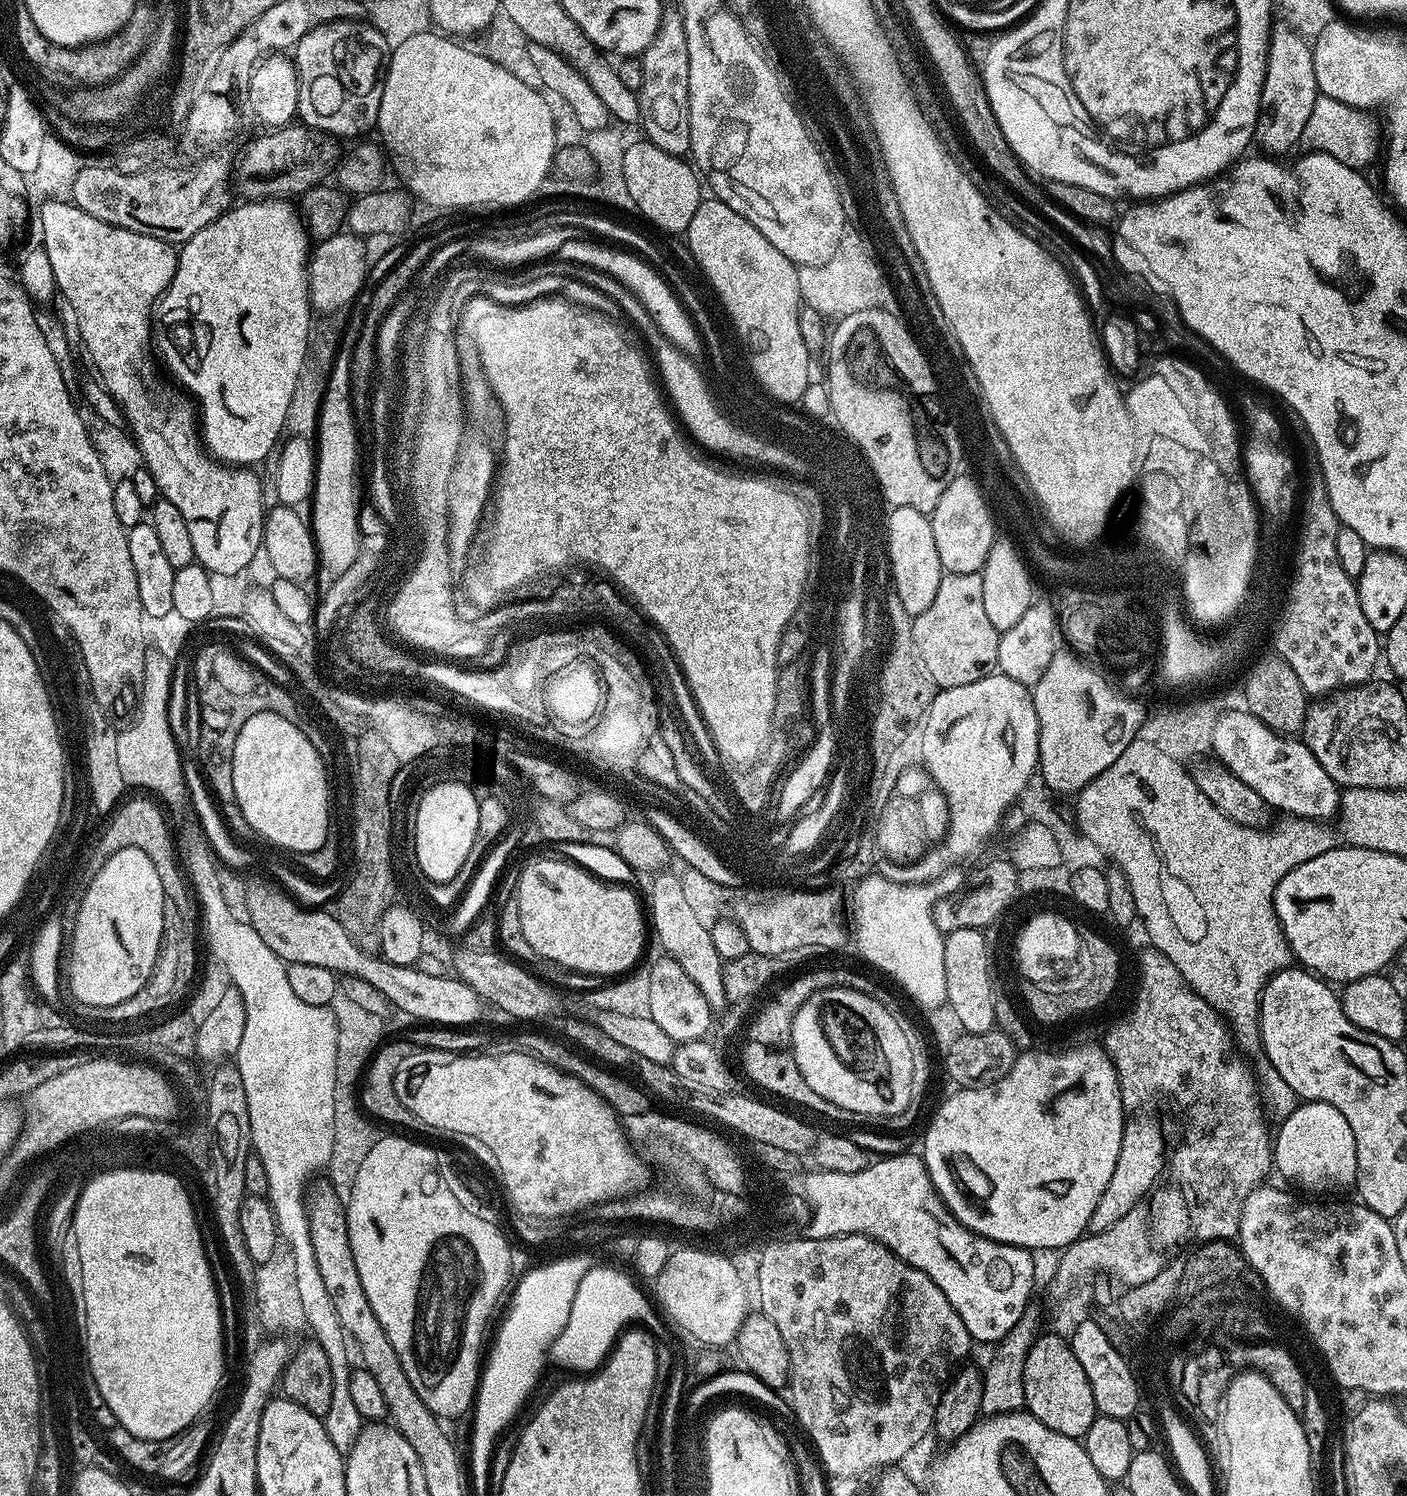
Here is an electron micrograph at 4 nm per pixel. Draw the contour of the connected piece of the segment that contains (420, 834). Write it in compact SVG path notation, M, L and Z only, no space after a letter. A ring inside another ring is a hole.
M442 781L419 793L416 824L418 863L434 882L446 883L456 876L460 870L458 858L474 846L479 828L480 800L470 788L467 783Z

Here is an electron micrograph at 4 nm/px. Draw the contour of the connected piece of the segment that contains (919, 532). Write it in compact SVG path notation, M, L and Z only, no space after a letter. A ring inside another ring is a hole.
M907 508L905 511L895 512L890 519L888 558L896 599L903 615L915 618L934 602L938 586L946 573L938 558L938 546L934 546L931 519L925 513Z

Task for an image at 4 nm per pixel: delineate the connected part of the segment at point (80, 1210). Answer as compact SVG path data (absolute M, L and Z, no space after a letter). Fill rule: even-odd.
M116 1172L116 1176L92 1176L83 1185L72 1218L71 1235L80 1240L80 1261L89 1283L85 1302L88 1303L89 1312L90 1367L96 1368L95 1391L100 1391L105 1406L116 1415L115 1423L130 1430L130 1434L147 1440L165 1440L176 1436L205 1415L204 1404L211 1402L212 1388L220 1384L220 1296L216 1293L216 1280L212 1277L212 1268L208 1265L207 1254L204 1253L204 1240L200 1237L200 1224L196 1221L195 1210L192 1209L192 1200L188 1197L183 1182L168 1172Z

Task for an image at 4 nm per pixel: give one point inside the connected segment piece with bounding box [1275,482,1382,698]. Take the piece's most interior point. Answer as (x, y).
(1323, 635)

